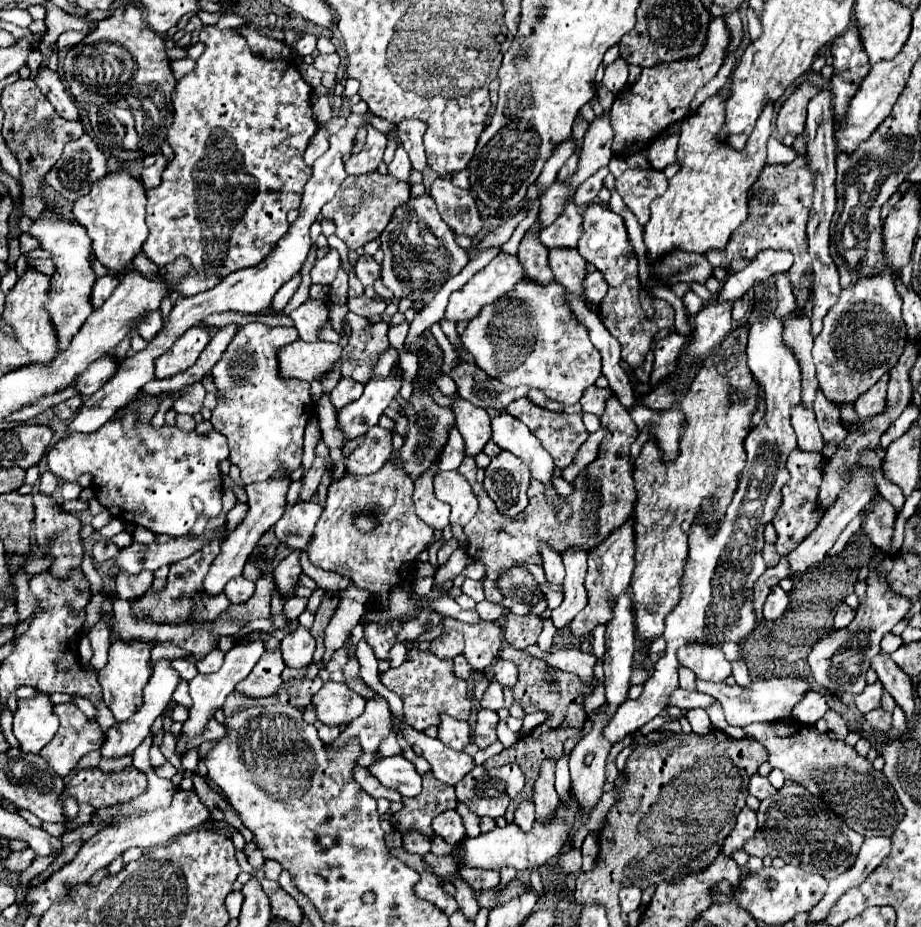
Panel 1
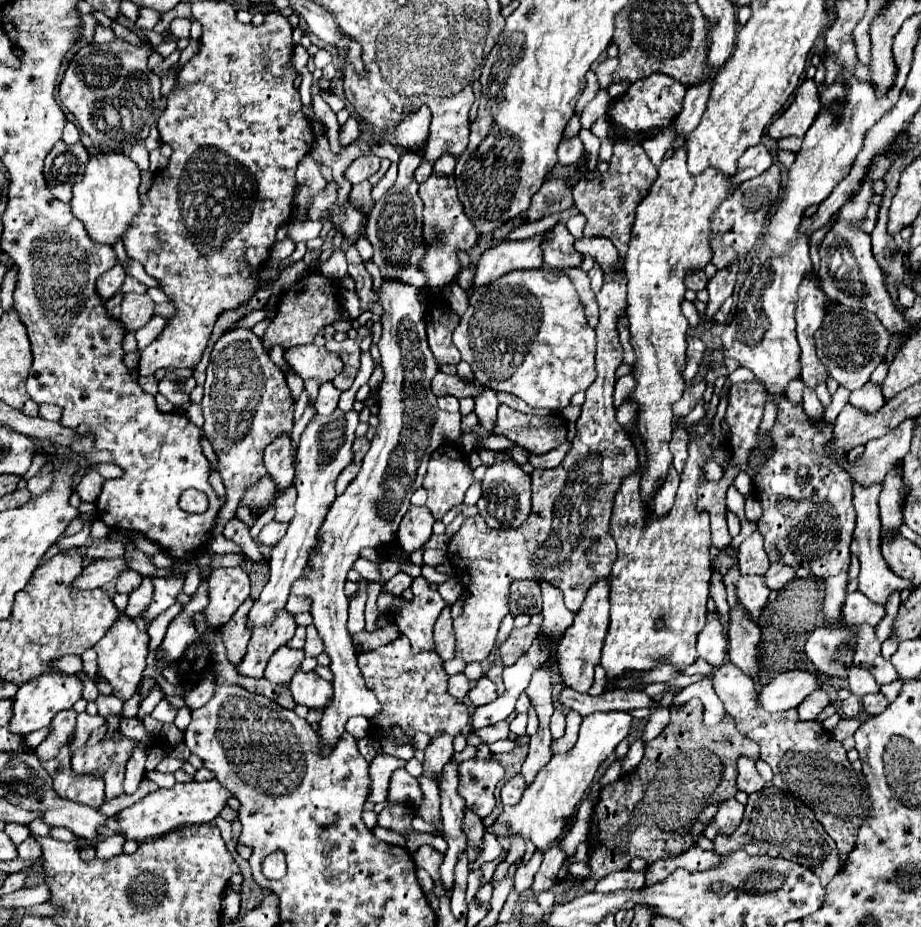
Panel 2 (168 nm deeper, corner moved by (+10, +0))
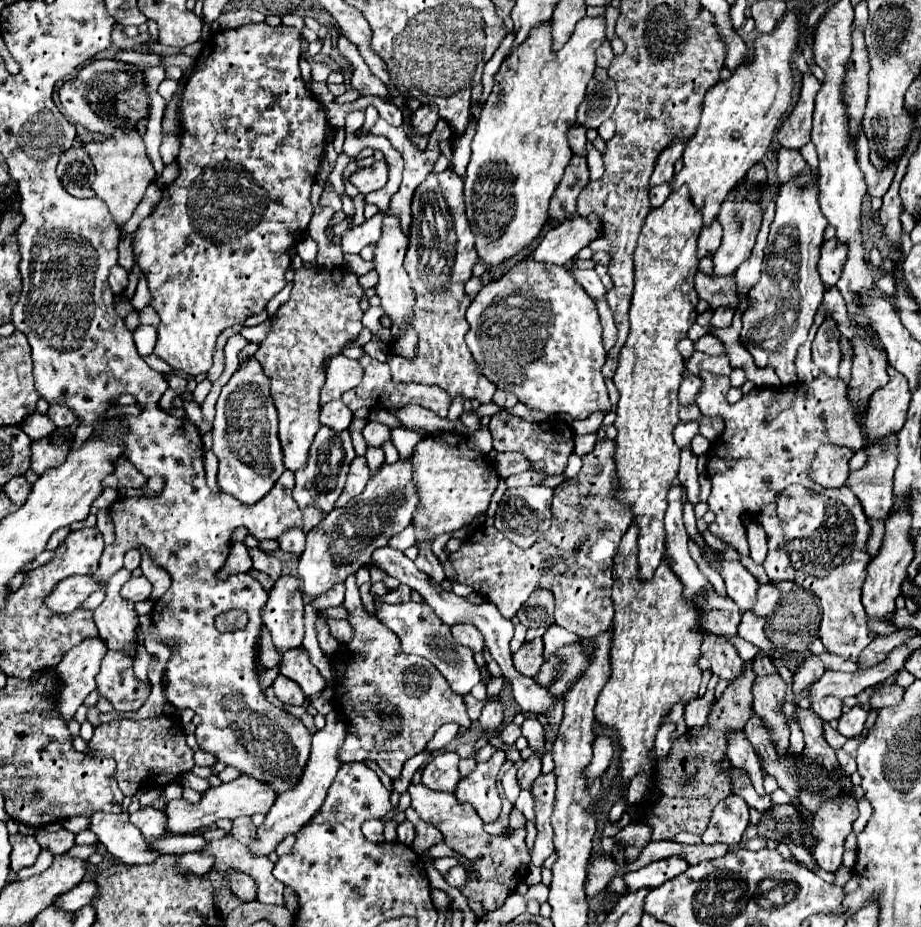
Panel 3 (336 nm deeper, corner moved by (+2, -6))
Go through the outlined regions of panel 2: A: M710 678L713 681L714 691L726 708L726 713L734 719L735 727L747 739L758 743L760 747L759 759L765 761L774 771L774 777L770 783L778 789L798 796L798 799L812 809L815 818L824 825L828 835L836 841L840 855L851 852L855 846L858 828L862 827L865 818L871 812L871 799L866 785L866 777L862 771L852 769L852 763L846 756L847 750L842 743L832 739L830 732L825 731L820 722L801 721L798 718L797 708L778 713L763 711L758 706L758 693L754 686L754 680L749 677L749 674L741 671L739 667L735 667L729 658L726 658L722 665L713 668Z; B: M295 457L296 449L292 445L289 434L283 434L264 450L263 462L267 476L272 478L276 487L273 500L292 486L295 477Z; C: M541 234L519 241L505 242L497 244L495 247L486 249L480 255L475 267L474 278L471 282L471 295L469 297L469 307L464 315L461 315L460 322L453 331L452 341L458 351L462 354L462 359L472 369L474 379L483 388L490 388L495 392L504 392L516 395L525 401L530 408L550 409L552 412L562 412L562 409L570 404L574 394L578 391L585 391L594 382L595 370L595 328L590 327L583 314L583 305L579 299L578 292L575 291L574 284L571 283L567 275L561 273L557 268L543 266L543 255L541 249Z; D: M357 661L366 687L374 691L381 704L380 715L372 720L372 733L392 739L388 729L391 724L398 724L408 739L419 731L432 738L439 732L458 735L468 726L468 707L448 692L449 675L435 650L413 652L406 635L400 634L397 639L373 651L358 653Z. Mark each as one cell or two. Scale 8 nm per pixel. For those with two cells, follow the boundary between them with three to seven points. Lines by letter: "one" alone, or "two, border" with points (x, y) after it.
A: one
B: one
C: two, border (542, 266), (512, 270), (496, 278), (487, 286), (471, 292)
D: one

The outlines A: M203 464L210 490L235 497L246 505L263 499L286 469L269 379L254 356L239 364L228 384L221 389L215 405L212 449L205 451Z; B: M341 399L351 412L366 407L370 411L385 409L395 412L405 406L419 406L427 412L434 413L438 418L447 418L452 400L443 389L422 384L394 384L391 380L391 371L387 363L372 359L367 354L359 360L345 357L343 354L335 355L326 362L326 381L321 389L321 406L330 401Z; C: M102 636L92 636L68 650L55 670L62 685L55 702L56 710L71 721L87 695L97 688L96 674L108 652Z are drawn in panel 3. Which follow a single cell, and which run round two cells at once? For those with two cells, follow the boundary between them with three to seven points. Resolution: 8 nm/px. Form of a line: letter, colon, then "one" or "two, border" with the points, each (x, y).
A: two, border (211, 449), (217, 459), (216, 482), (219, 491)
B: two, border (359, 360), (358, 362), (363, 368), (363, 377), (355, 386), (347, 390), (341, 398)
C: one

